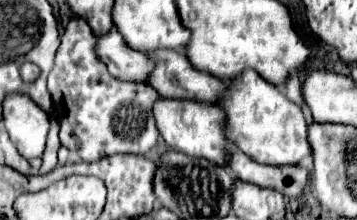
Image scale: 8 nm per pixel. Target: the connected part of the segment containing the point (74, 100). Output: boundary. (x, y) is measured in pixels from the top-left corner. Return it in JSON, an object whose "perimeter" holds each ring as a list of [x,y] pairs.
{"perimeter":[[[72,18],[62,34],[60,48],[56,52],[56,62],[52,72],[48,74],[48,90],[54,100],[54,108],[60,120],[60,140],[62,146],[76,152],[84,162],[96,162],[106,156],[114,156],[120,152],[146,154],[158,142],[158,130],[154,128],[154,118],[150,114],[150,106],[158,98],[156,90],[142,82],[128,82],[114,78],[102,62],[98,62],[94,54],[96,36],[90,30],[84,18]]]}

